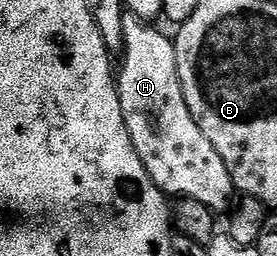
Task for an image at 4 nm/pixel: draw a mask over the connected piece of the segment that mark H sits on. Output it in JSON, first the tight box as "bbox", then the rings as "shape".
{"bbox":[118,17,236,213],"shape":[[[128,17],[124,21],[124,47],[128,53],[124,64],[118,67],[122,117],[150,177],[169,197],[202,201],[202,205],[217,213],[231,208],[236,184],[218,149],[210,145],[190,113],[175,42],[151,22]]]}

